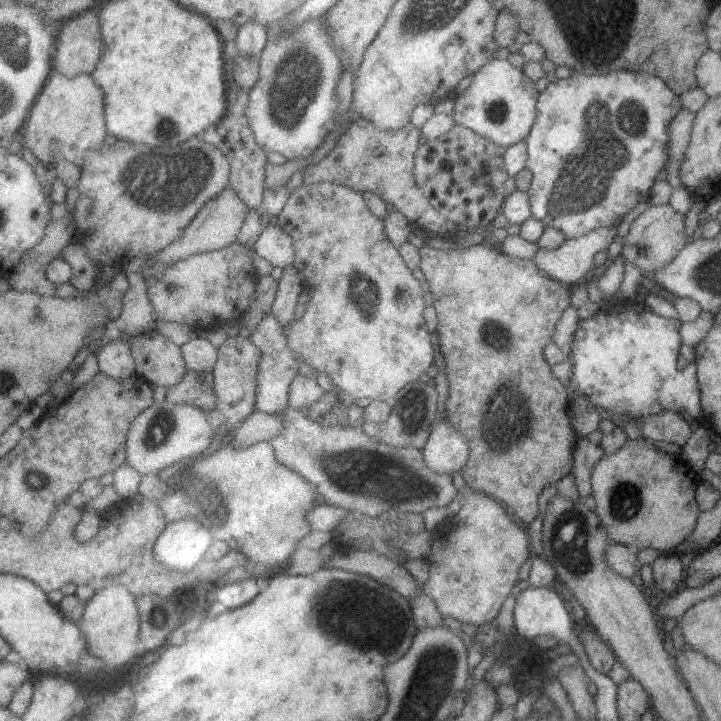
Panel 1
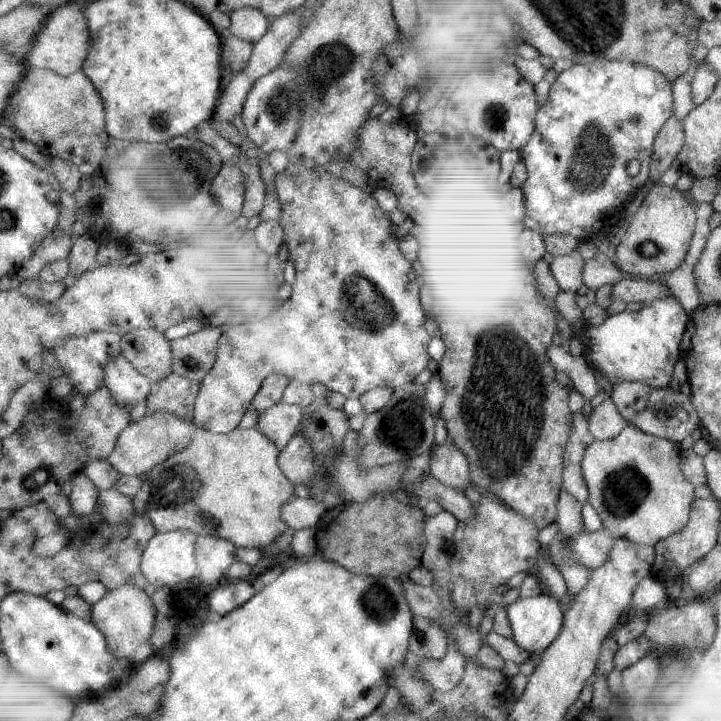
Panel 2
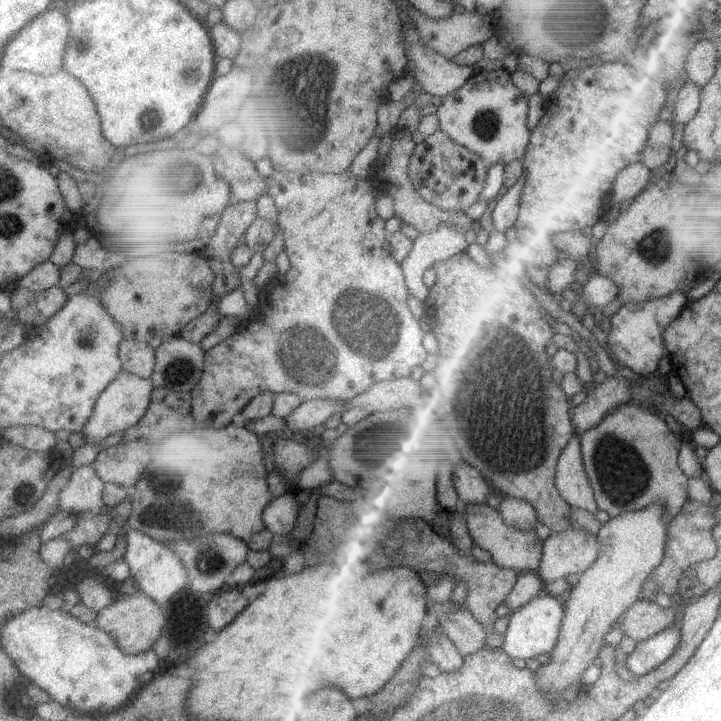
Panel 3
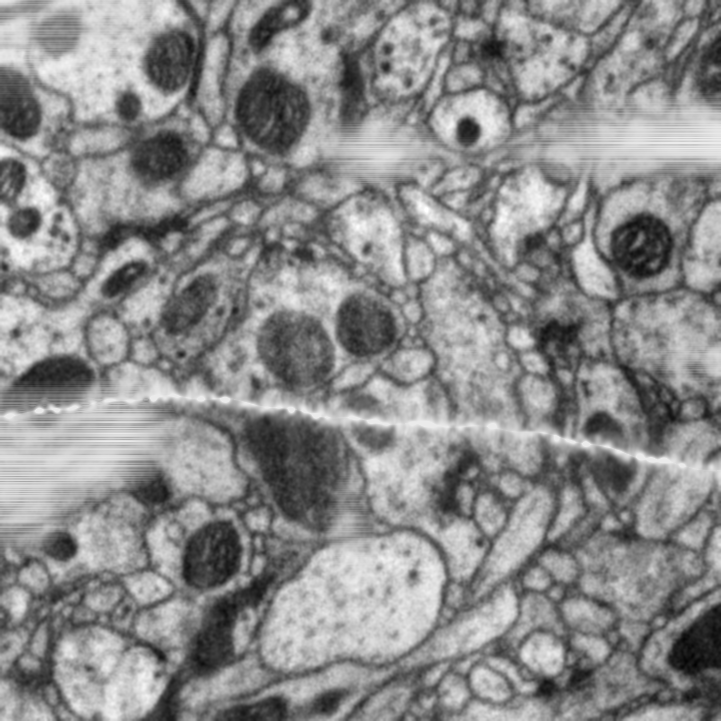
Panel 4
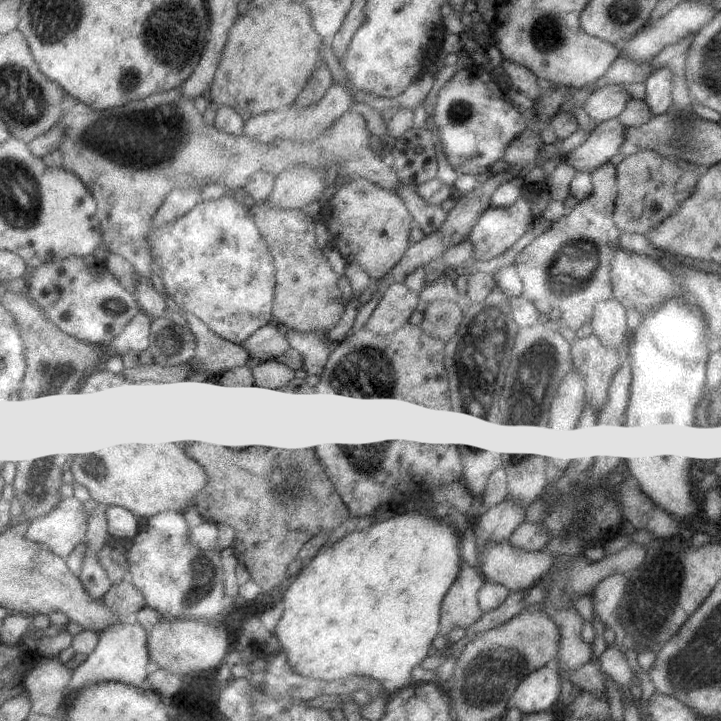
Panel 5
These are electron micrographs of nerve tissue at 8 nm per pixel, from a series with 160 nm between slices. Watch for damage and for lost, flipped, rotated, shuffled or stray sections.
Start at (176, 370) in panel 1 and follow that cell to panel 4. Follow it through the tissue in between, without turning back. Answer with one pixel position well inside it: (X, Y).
(110, 341)

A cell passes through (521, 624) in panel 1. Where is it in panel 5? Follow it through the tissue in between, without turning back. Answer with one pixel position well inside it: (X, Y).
(538, 692)

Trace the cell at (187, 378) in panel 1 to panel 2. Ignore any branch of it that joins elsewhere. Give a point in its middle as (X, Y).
(176, 394)

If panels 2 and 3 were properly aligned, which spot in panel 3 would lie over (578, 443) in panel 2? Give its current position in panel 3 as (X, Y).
(581, 437)

